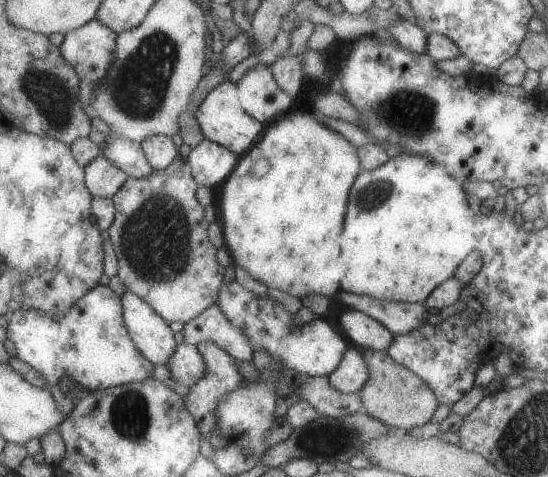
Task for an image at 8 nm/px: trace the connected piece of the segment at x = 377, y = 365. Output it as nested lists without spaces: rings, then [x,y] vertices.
[[[365,348],[361,349],[361,356],[369,371],[369,378],[359,392],[363,412],[391,428],[405,431],[429,424],[438,401],[425,382],[411,370],[393,362],[385,350]]]

